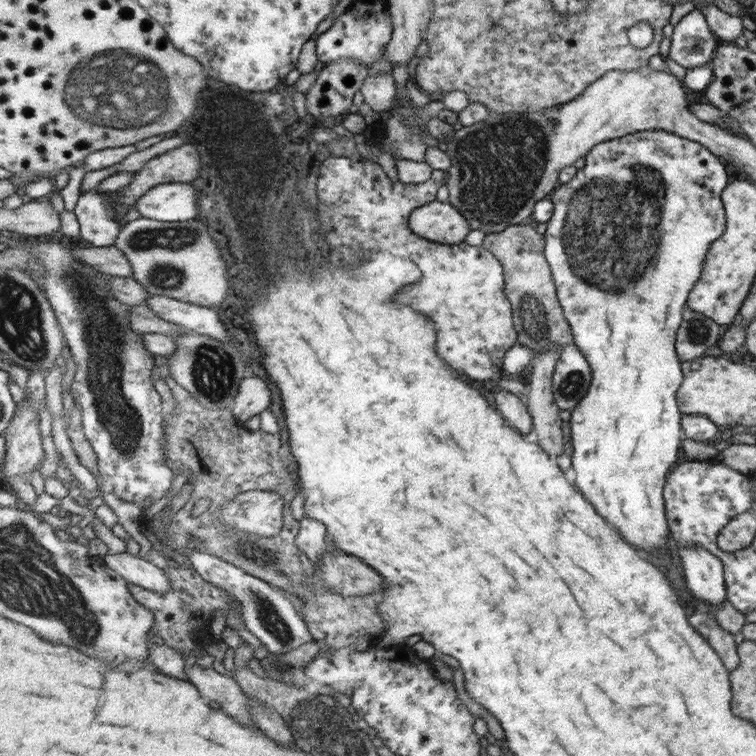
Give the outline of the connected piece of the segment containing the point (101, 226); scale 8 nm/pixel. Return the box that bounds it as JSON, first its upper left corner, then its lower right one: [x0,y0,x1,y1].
[74,187,121,247]

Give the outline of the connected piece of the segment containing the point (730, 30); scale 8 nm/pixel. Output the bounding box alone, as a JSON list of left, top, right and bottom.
[694,1,745,42]

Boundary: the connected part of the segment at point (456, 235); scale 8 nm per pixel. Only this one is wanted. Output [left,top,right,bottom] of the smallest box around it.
[409,199,470,244]

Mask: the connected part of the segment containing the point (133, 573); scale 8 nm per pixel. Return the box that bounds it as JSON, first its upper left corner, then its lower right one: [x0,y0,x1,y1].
[103,551,172,593]

